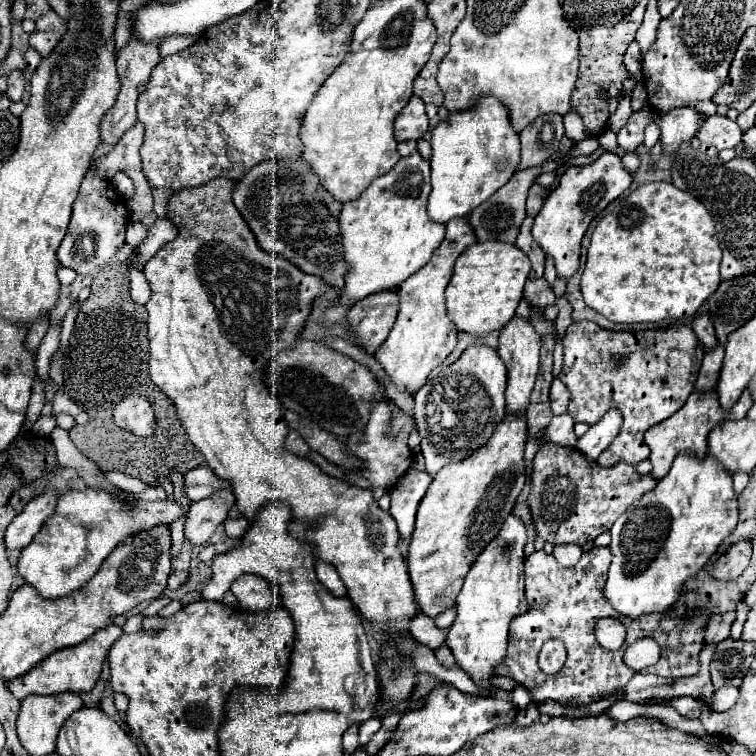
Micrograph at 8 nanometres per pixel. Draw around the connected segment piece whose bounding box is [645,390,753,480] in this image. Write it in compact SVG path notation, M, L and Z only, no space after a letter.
M713 390L709 394L691 394L685 402L685 406L673 414L673 418L667 418L665 422L659 422L657 426L649 428L645 432L645 444L649 446L651 454L649 454L649 462L653 466L651 470L651 476L655 480L663 478L675 456L681 454L681 452L691 452L691 454L697 454L697 458L705 458L707 456L707 434L721 422L725 420L741 420L747 416L747 410L753 406L753 400L749 398L749 390L745 390L737 402L737 406L731 410L731 412L725 412L721 410L721 406L717 406L717 394L713 394Z

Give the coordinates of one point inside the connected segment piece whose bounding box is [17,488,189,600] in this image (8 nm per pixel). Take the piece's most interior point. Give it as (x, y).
(86, 527)

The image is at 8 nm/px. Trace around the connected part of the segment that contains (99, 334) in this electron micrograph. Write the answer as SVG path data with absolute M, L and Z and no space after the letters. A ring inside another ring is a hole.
M111 264L103 268L91 282L91 296L81 302L81 310L73 328L73 334L69 338L69 348L65 354L65 366L63 366L63 390L65 394L79 404L87 414L89 422L85 426L71 428L71 440L73 444L89 458L93 460L103 472L107 470L119 470L129 476L141 478L143 482L157 486L155 474L169 474L171 468L181 470L183 474L191 468L203 466L205 458L203 454L191 444L191 440L185 434L185 428L177 416L177 408L169 396L161 392L159 386L149 376L149 340L147 340L147 310L145 306L139 306L129 296L129 276L127 276L127 264ZM139 394L149 400L149 404L155 410L157 416L157 430L149 438L139 438L127 430L121 430L113 422L113 408L127 396Z

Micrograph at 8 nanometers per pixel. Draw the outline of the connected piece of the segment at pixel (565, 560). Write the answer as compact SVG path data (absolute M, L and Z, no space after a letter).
M565 544L565 546L555 546L553 548L553 556L563 568L575 566L581 560L581 554L583 554L583 550L579 546L573 546L573 544Z

